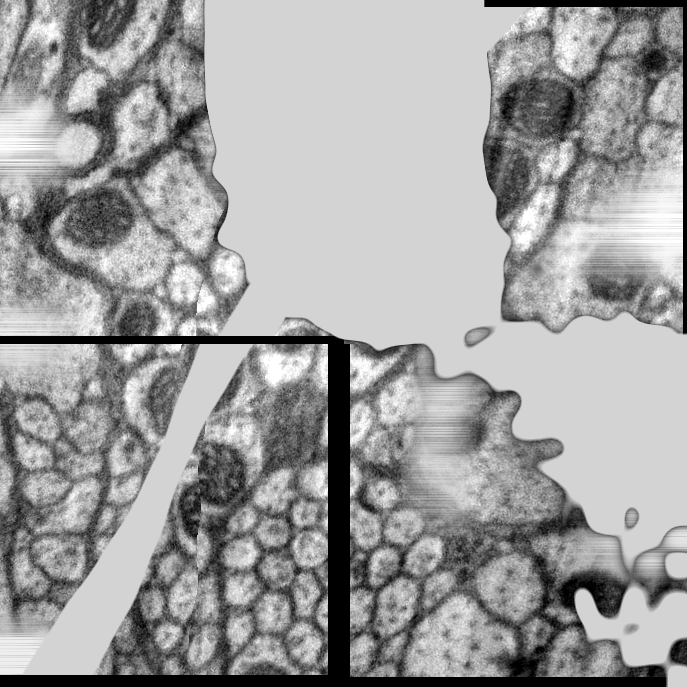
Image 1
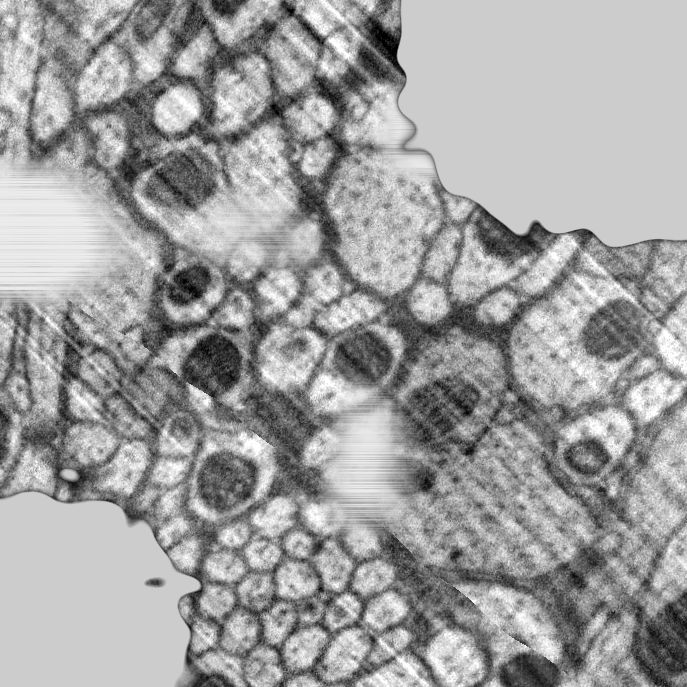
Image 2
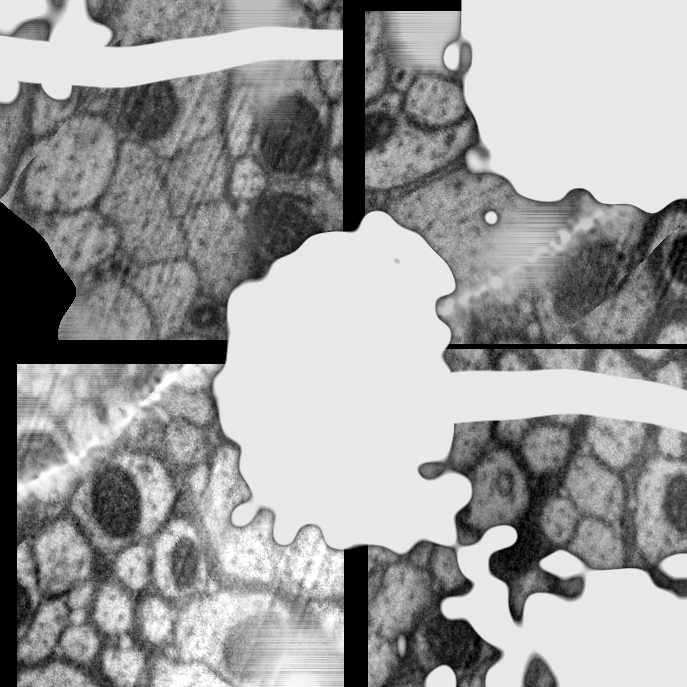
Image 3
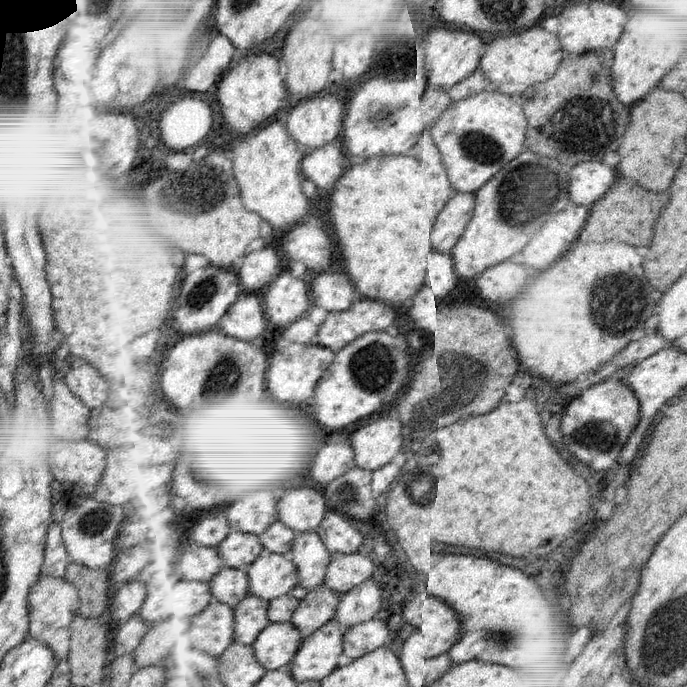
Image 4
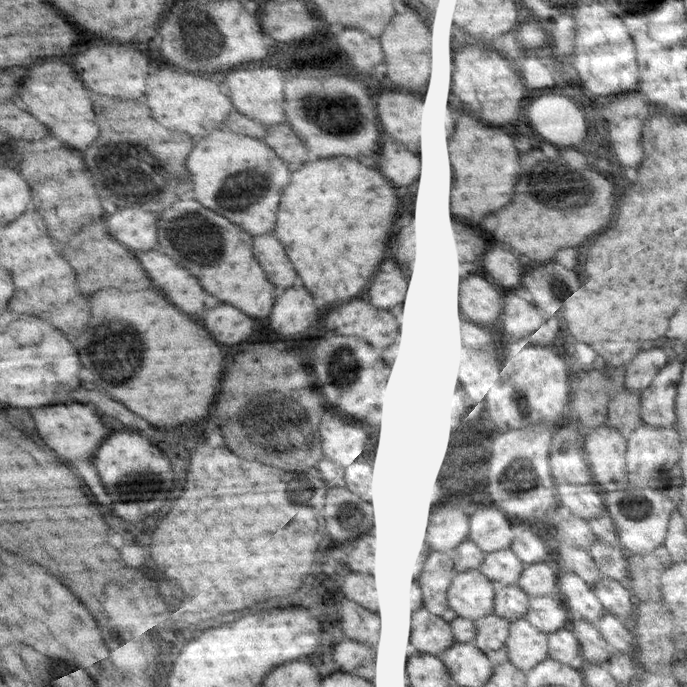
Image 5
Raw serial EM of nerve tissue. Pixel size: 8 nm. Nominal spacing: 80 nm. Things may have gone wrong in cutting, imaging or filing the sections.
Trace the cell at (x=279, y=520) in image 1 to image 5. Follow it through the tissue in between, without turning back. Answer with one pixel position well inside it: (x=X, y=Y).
(x=502, y=568)

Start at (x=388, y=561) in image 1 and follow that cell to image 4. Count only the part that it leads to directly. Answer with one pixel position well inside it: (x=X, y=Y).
(x=318, y=609)

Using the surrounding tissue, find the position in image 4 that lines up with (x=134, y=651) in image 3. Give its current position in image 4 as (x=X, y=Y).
(x=297, y=258)

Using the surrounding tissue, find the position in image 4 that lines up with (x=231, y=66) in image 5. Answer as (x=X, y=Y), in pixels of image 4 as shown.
(x=472, y=22)

